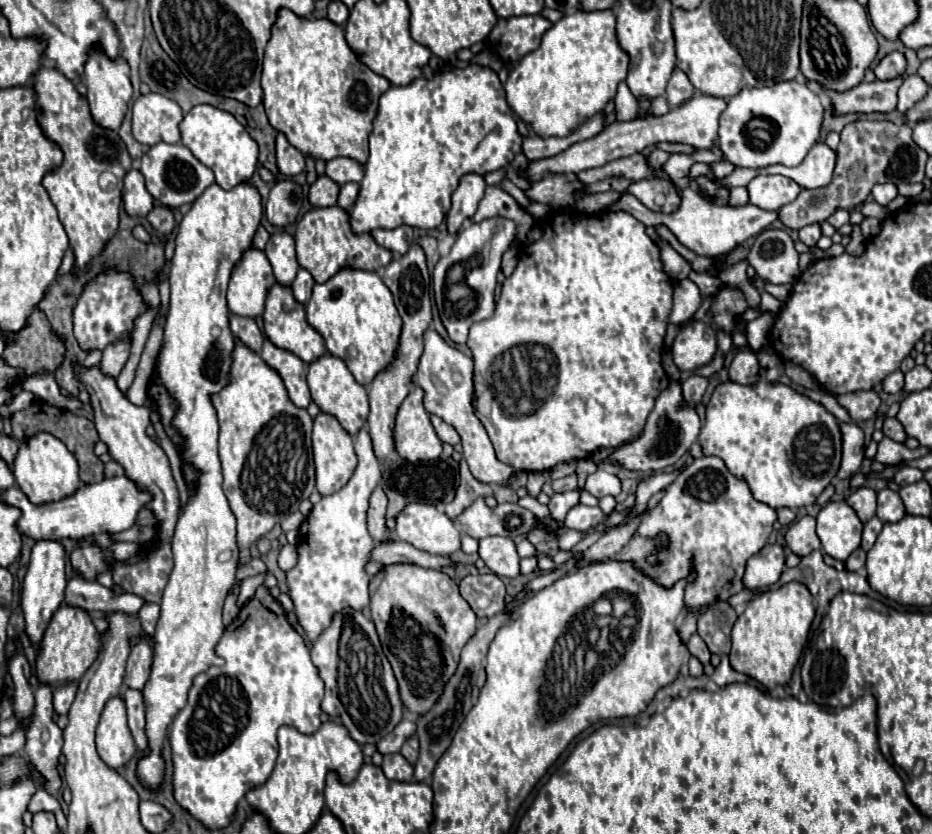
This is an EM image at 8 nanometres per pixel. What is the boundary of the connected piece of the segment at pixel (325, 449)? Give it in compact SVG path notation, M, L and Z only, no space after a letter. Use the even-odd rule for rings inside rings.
M320 413L314 419L314 433L312 433L312 453L316 465L316 491L320 495L332 495L348 483L356 469L356 453L352 445L352 437L340 427L340 423L326 413Z

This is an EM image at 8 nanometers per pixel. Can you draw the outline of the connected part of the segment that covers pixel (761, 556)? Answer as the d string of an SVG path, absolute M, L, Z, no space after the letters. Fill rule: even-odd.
M764 545L746 565L744 585L748 589L774 585L786 565L786 555L780 545Z

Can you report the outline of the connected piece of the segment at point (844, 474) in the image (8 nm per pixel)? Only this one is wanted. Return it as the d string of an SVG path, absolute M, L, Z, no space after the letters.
M856 423L842 425L842 441L844 441L844 455L838 477L850 479L860 469L864 459L864 433Z

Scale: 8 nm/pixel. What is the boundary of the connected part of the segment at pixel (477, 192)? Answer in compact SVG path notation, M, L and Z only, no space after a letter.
M468 173L460 177L460 183L452 195L452 209L448 213L448 231L452 235L456 235L462 223L466 223L474 215L478 201L484 195L484 189L486 189L486 183L480 175Z

